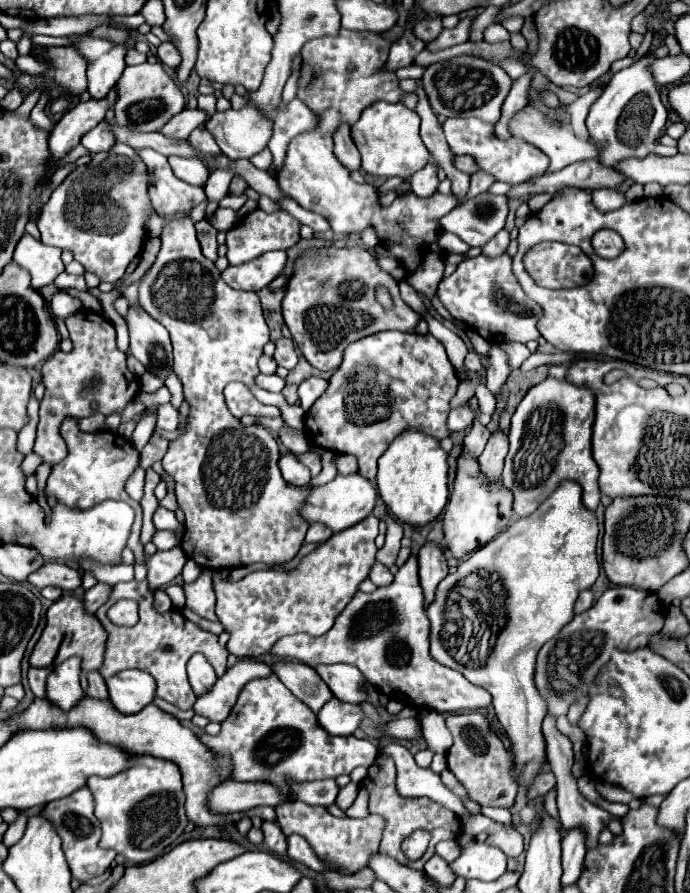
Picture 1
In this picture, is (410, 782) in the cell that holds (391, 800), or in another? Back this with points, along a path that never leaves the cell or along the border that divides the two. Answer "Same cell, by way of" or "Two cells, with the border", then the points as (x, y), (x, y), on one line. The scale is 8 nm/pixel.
Two cells, with the border (379, 753), (385, 753), (385, 755), (391, 756), (394, 759), (396, 788), (402, 796), (431, 798), (434, 802), (443, 804), (446, 808), (459, 815)

